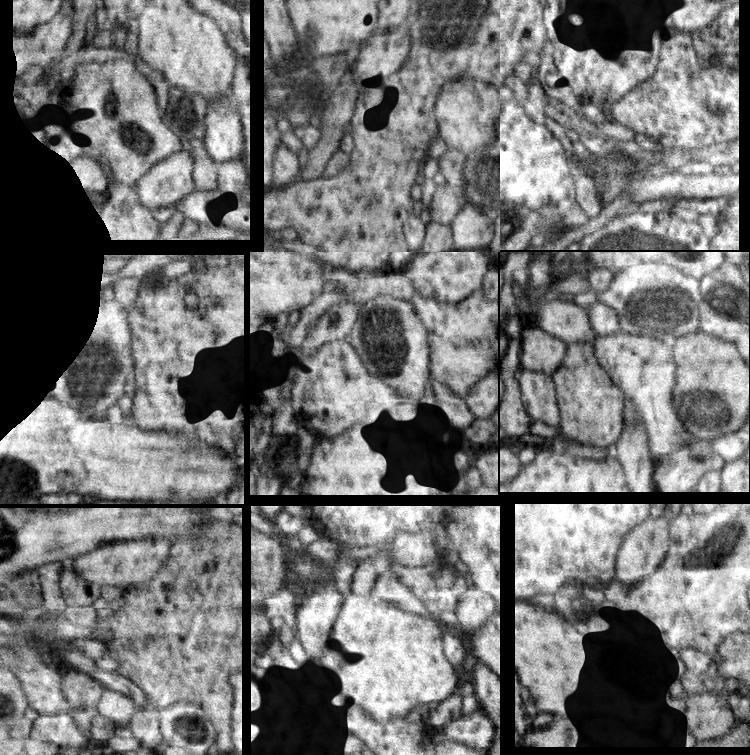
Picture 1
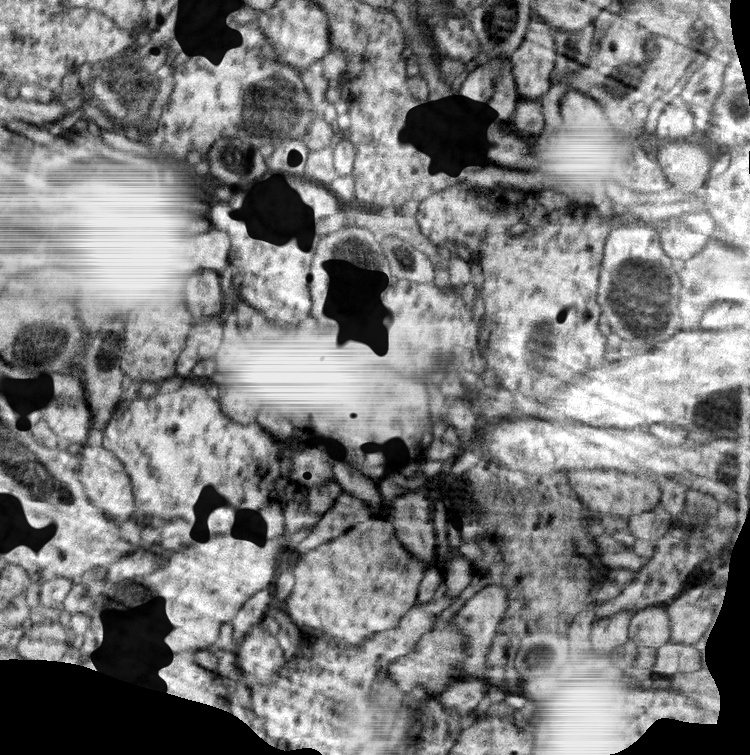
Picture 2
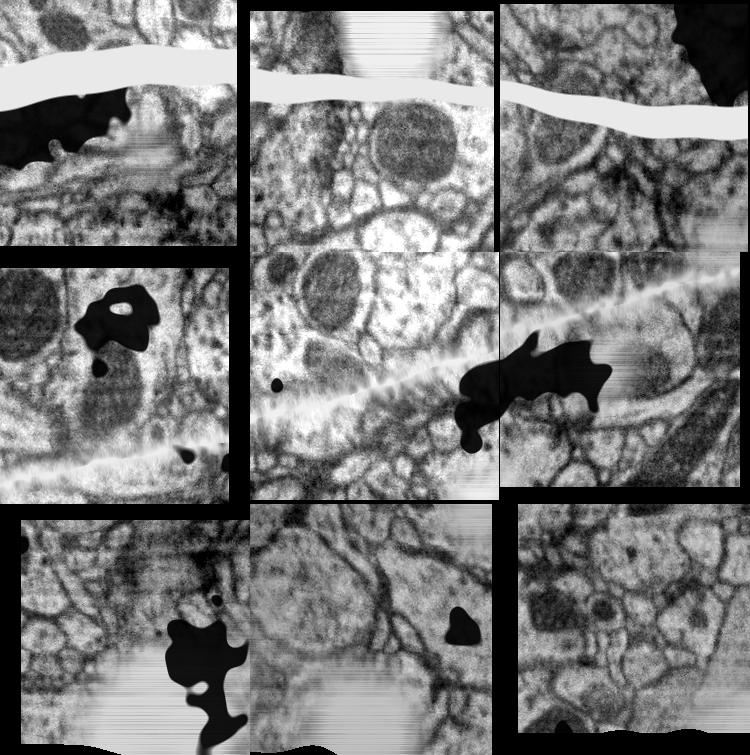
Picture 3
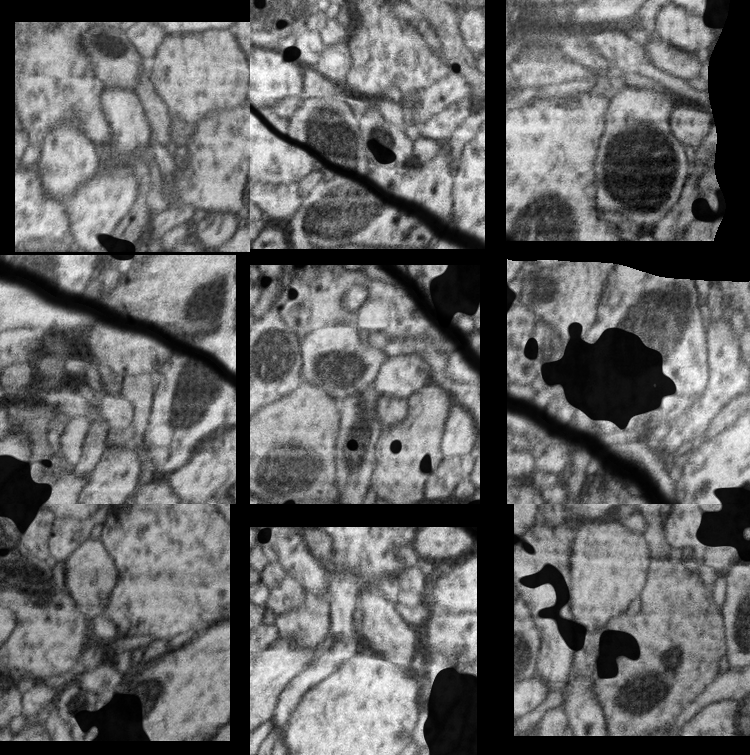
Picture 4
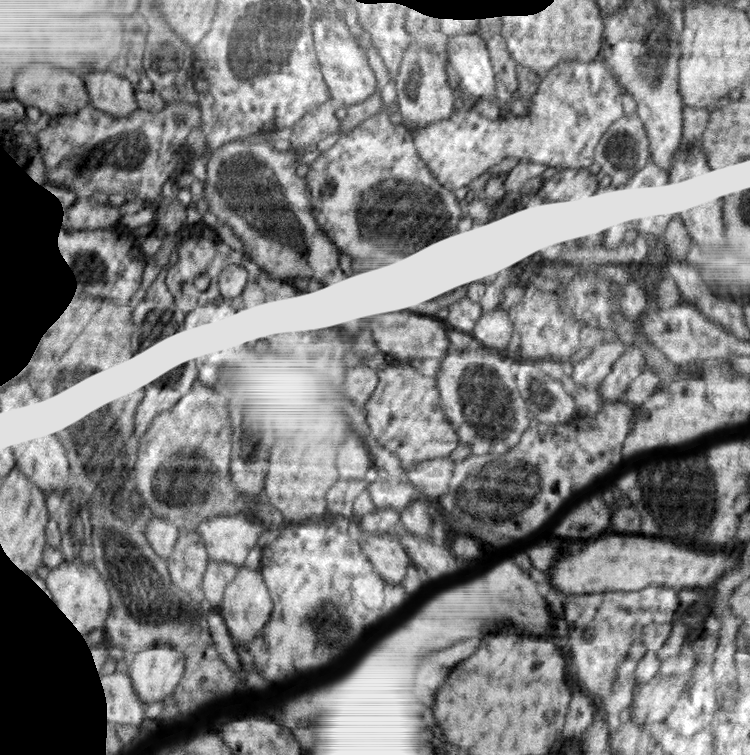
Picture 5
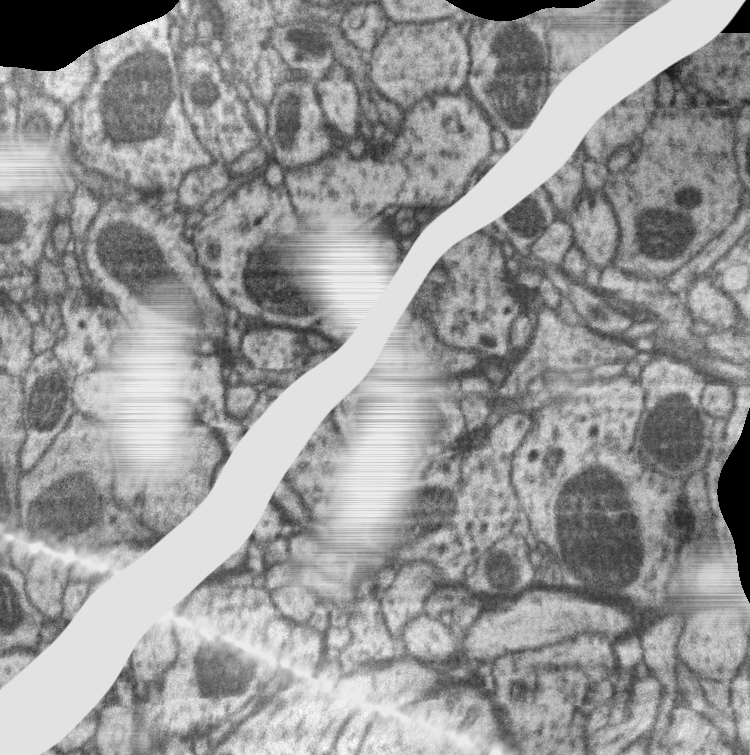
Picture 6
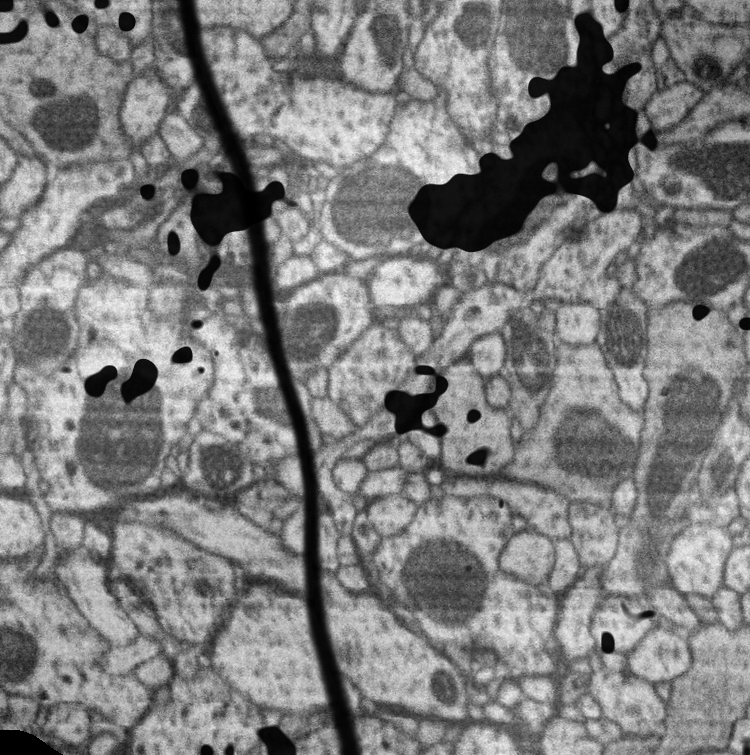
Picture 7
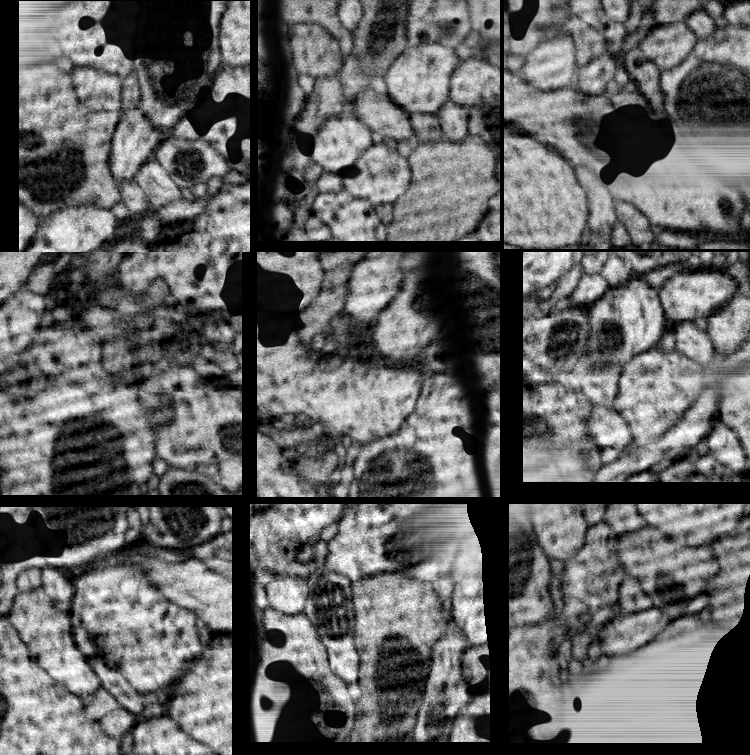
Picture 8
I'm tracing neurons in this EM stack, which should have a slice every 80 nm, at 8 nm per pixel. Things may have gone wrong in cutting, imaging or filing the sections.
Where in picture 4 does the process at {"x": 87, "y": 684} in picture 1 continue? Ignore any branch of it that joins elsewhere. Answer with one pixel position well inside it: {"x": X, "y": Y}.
{"x": 154, "y": 501}

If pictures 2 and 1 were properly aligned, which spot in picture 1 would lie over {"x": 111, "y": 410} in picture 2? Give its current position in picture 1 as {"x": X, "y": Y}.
{"x": 628, "y": 475}

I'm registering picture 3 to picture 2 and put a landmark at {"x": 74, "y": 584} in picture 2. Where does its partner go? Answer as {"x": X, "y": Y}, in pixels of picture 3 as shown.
{"x": 618, "y": 600}

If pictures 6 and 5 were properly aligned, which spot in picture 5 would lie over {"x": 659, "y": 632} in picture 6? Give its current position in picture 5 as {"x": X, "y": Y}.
{"x": 726, "y": 582}

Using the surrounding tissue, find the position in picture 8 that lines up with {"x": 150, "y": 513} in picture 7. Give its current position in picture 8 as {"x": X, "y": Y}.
{"x": 114, "y": 567}

